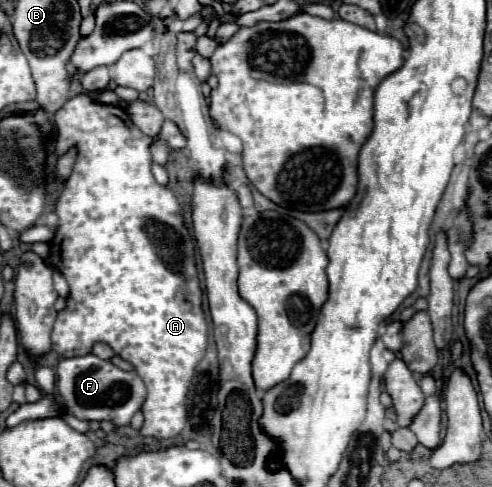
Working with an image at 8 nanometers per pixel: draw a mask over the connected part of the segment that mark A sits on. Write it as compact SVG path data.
M80 93L76 97L68 99L68 103L54 115L54 127L56 127L56 153L64 155L64 151L68 151L68 147L78 147L78 157L76 157L72 175L66 181L62 195L58 197L56 213L60 217L60 225L58 225L56 235L50 241L50 261L64 275L64 279L70 285L70 295L68 295L66 307L62 311L58 311L58 319L56 319L56 325L54 325L54 331L52 331L52 349L60 357L82 357L82 355L92 353L94 343L108 343L114 349L116 355L120 355L122 359L130 361L136 367L136 373L140 375L140 379L144 381L144 385L148 389L148 397L146 397L146 403L142 407L144 425L140 429L140 435L156 437L156 439L172 439L186 425L188 387L192 383L194 369L200 363L200 359L204 357L204 351L206 351L206 345L208 345L208 325L206 325L206 317L204 317L204 311L202 311L202 289L200 289L196 261L194 261L194 243L192 243L192 237L190 237L188 229L184 227L180 203L178 203L174 191L160 185L150 171L150 163L152 163L150 143L154 139L144 135L132 123L132 119L128 117L128 113L124 109L114 107L114 105L94 103L86 93Z

